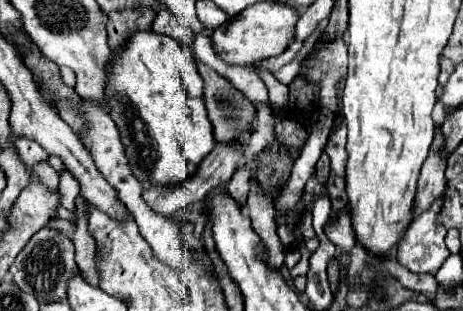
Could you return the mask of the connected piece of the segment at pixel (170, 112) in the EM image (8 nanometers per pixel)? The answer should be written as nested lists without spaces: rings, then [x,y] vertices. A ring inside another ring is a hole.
[[[137,32],[127,42],[127,48],[119,52],[115,62],[107,66],[107,102],[111,106],[111,118],[115,120],[131,170],[143,184],[179,184],[195,174],[197,164],[215,148],[213,126],[207,118],[203,102],[203,80],[191,56],[191,48],[185,48],[169,36],[151,32]]]

